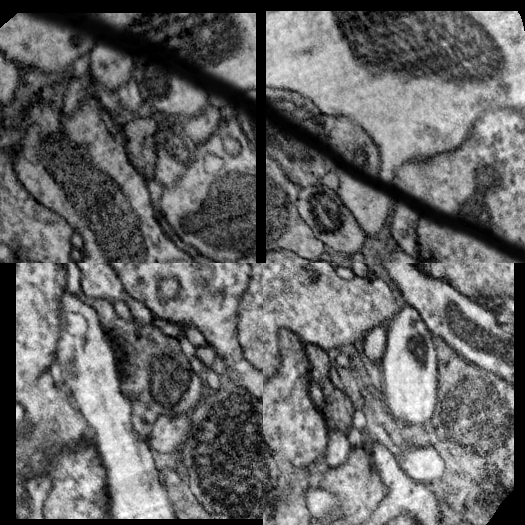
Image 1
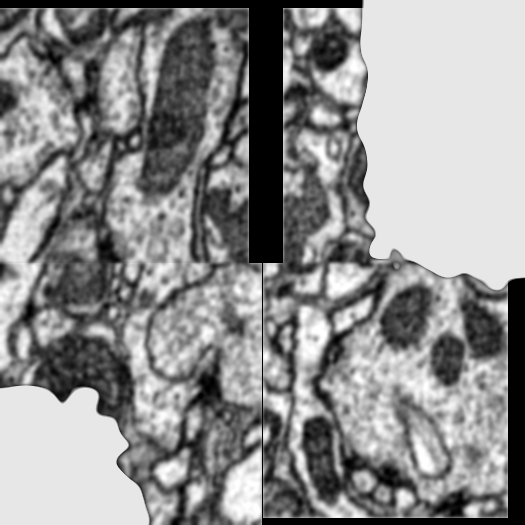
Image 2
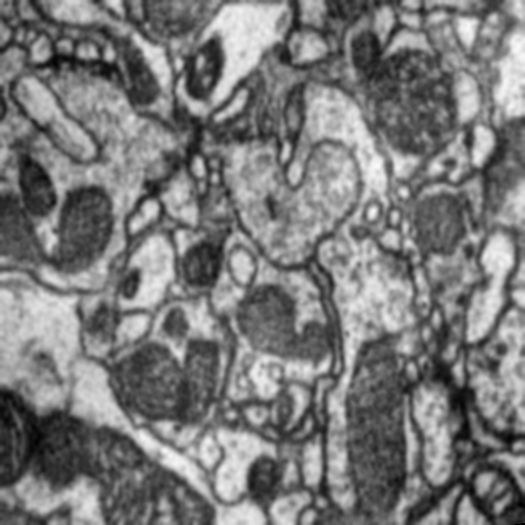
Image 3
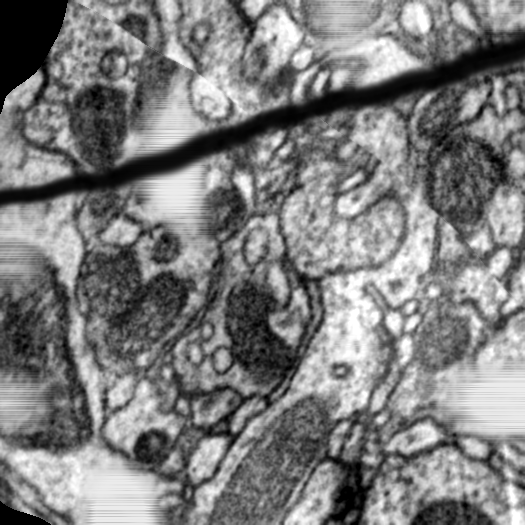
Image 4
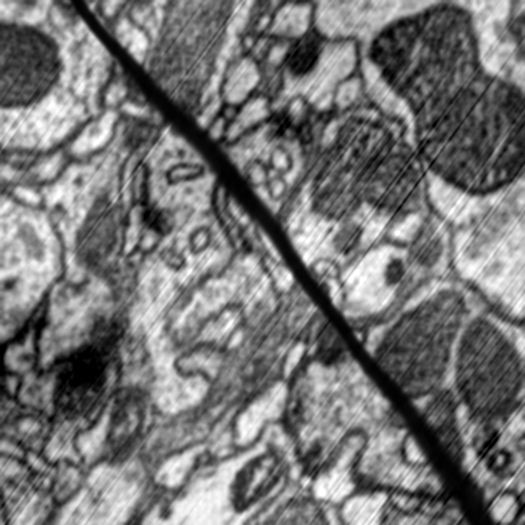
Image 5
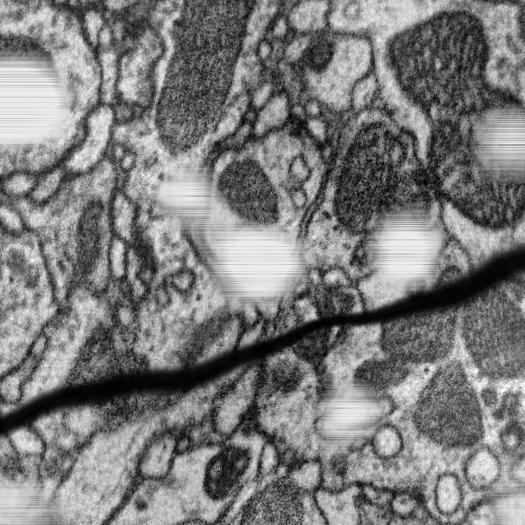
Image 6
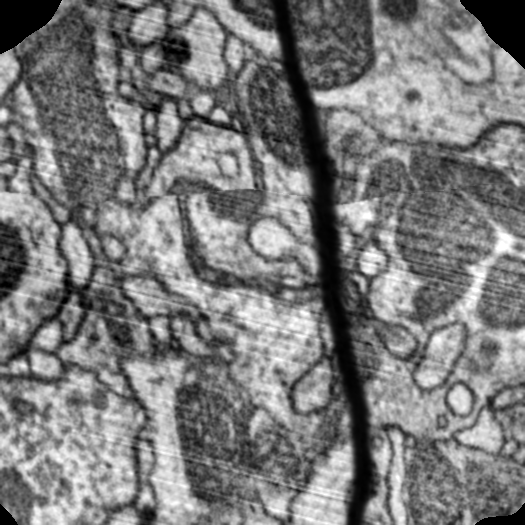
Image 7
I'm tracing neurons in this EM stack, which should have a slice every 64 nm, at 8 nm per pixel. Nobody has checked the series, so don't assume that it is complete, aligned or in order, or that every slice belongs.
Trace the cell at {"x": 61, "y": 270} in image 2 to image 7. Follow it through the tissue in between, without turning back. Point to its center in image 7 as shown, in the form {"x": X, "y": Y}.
{"x": 112, "y": 324}

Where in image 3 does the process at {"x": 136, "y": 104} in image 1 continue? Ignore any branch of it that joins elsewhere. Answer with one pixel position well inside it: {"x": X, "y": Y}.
{"x": 289, "y": 475}

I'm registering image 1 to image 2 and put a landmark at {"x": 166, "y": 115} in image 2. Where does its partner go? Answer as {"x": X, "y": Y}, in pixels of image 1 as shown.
{"x": 83, "y": 204}

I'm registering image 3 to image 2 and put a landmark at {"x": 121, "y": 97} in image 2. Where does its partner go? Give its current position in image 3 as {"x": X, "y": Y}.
{"x": 433, "y": 415}

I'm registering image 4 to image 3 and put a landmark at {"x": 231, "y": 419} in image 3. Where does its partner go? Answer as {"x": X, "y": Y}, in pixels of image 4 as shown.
{"x": 159, "y": 373}

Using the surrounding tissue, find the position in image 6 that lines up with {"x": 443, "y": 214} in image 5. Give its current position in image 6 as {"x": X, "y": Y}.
{"x": 460, "y": 240}

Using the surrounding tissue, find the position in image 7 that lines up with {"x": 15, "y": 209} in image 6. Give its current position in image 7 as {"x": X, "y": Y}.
{"x": 51, "y": 359}

